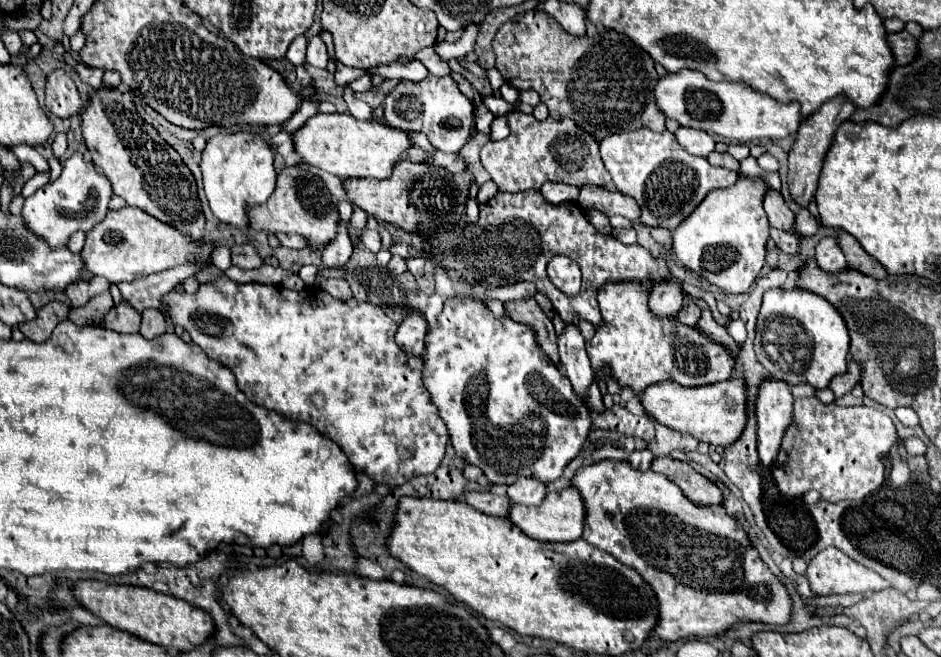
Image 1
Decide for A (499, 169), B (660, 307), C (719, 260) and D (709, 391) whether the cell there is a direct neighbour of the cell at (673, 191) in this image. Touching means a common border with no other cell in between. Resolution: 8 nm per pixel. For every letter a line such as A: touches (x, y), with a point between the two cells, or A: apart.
A: touches (604, 164)
B: apart
C: touches (702, 200)
D: apart

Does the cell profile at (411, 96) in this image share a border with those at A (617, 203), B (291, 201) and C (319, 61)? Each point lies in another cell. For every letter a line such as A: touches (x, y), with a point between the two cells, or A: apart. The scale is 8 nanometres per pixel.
A: apart
B: apart
C: apart

